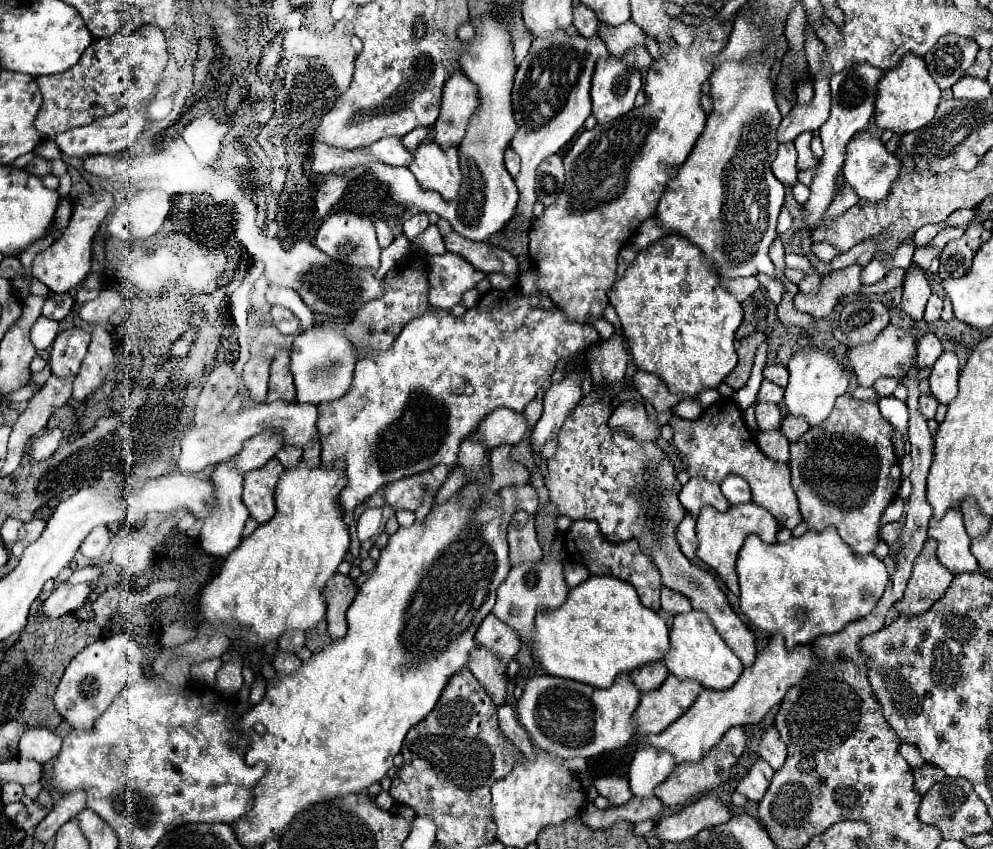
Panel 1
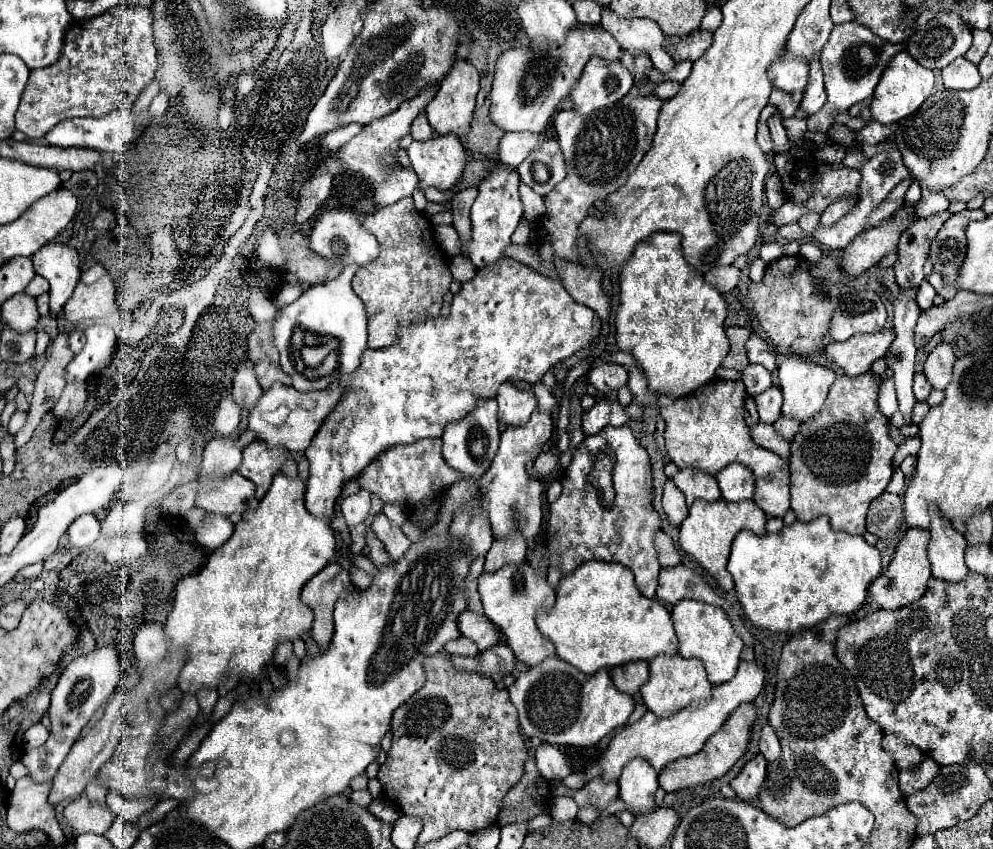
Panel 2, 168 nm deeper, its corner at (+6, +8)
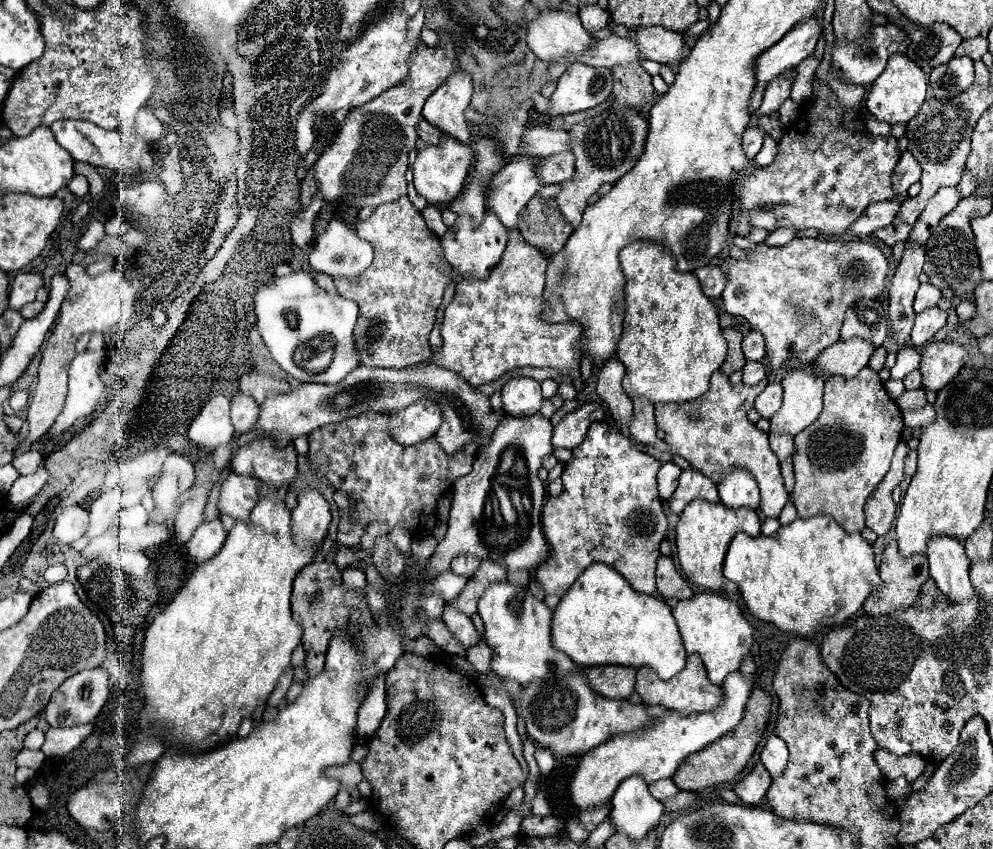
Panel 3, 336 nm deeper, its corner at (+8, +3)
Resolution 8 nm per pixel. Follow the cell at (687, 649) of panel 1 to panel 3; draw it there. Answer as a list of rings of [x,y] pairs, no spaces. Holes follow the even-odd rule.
[[[698,593],[692,599],[678,601],[672,609],[674,619],[678,623],[686,653],[696,653],[706,665],[708,679],[714,685],[722,685],[728,673],[738,671],[742,659],[750,653],[752,647],[752,627],[744,619],[738,605],[730,599],[718,597],[716,593]]]

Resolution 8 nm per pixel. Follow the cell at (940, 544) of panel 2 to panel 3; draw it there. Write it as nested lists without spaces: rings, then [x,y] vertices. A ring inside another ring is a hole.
[[[934,535],[928,539],[930,577],[938,589],[952,601],[964,601],[972,597],[974,589],[968,577],[970,559],[964,553],[964,545],[948,535]]]

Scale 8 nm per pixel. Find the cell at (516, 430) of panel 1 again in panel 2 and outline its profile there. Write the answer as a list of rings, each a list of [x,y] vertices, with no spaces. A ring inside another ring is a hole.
[[[504,382],[496,394],[498,400],[498,418],[506,426],[522,426],[536,410],[538,400],[532,390],[522,390],[514,384]]]

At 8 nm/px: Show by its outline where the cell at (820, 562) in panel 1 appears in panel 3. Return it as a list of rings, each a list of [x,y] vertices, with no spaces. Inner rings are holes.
[[[818,515],[810,519],[796,519],[794,523],[780,527],[776,537],[748,537],[738,533],[724,559],[724,577],[738,585],[748,613],[754,619],[776,625],[780,631],[796,633],[802,637],[812,637],[818,633],[824,617],[854,615],[870,591],[880,585],[878,569],[874,563],[874,551],[870,543],[862,539],[860,533],[846,533],[832,517]]]

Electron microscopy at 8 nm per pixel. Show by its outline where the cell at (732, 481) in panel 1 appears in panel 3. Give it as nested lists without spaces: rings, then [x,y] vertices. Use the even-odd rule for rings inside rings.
[[[732,469],[718,483],[718,495],[726,507],[758,509],[760,505],[760,493],[758,493],[756,479],[746,469]]]

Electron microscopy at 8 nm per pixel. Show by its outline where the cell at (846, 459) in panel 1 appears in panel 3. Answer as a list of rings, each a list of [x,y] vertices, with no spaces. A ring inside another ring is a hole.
[[[864,367],[856,377],[830,377],[820,417],[794,437],[796,487],[790,495],[802,519],[830,515],[848,533],[864,529],[864,503],[890,469],[902,433],[902,415],[876,371]]]

